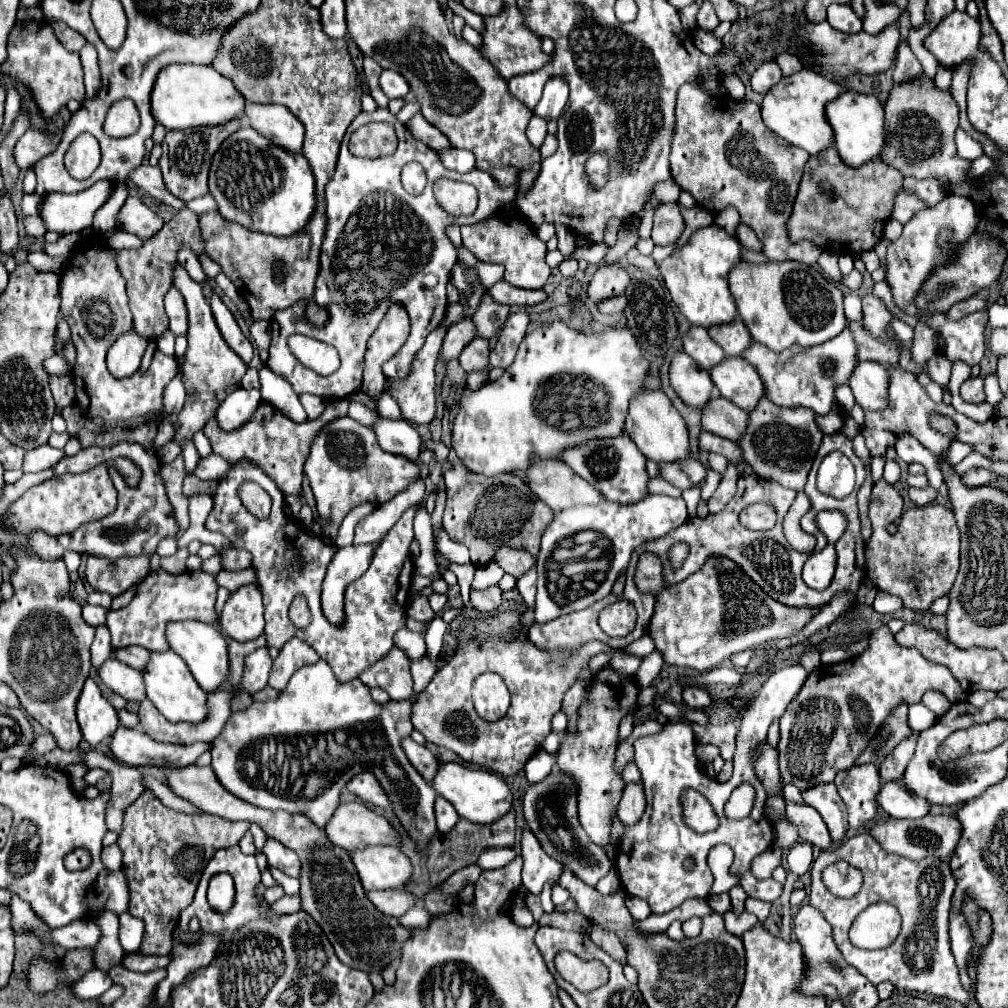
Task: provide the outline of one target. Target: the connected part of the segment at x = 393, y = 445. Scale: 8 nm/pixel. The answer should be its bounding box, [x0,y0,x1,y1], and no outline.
[373,417,423,463]

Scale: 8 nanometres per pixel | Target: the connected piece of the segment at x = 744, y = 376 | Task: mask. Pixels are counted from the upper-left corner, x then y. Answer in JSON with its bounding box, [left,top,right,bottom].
[709,357,765,411]

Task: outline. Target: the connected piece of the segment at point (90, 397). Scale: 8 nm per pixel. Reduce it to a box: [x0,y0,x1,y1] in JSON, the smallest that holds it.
[59,233,177,429]

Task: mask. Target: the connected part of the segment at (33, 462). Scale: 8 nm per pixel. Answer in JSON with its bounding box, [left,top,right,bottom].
[23,445,65,473]

